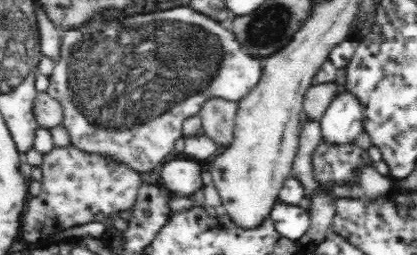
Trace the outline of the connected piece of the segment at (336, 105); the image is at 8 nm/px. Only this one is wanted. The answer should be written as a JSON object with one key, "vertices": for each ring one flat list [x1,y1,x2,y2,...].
{"vertices":[[345,89,336,93,322,119,323,140,326,143,352,143,363,129,363,107,353,93]]}

